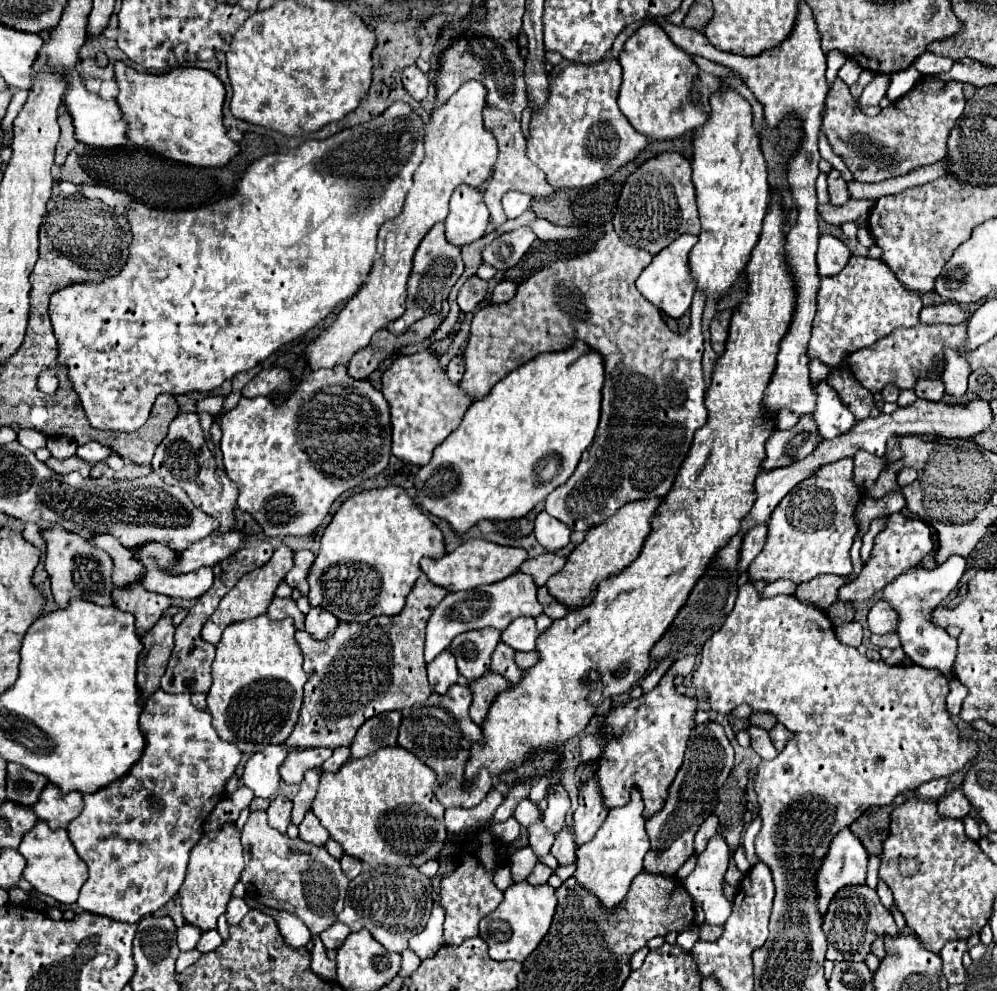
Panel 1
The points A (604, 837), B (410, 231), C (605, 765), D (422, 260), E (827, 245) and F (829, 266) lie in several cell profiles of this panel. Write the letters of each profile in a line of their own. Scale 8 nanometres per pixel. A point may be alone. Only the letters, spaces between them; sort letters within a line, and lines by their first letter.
A
B
C
D
E F

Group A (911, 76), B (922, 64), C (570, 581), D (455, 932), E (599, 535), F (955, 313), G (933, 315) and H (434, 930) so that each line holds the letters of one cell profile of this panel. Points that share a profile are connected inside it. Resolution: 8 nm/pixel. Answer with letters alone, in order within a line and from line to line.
A
B
C E
D
F G
H

